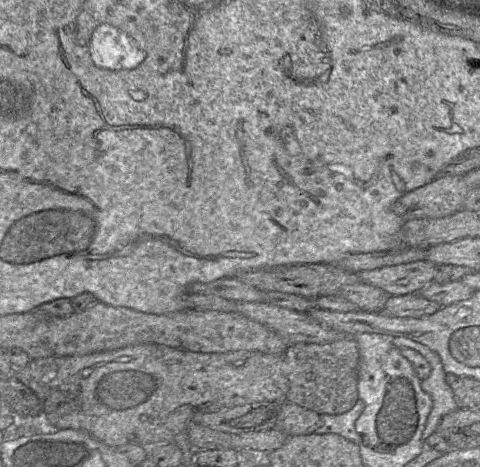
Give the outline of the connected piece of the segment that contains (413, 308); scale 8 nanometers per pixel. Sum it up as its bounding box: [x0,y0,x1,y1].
[373,293,442,318]

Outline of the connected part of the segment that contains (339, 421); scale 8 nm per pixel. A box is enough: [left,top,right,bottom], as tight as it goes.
[314,399,365,445]

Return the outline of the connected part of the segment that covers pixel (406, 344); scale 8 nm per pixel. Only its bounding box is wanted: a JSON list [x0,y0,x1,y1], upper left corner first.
[392,337,457,439]

